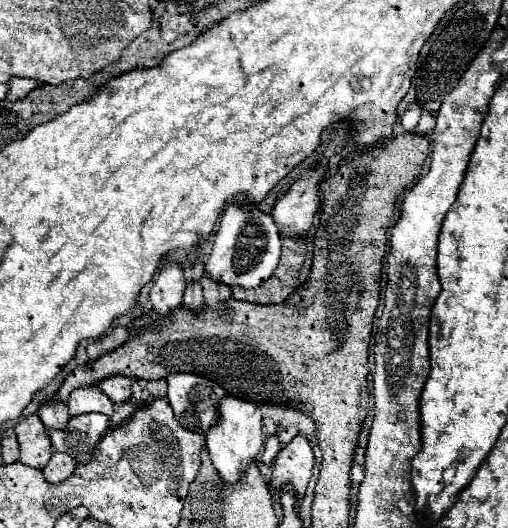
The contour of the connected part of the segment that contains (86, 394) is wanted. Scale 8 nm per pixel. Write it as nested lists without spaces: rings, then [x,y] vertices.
[[[94,385],[94,387],[84,387],[84,389],[74,389],[68,399],[68,409],[72,417],[92,413],[92,411],[112,415],[114,403]]]

